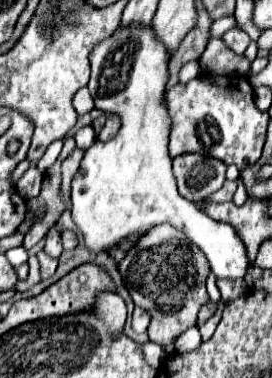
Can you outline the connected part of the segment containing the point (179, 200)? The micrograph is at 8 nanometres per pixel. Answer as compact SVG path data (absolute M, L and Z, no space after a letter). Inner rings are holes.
M151 24L119 26L109 38L101 40L91 50L91 80L87 88L93 96L95 108L119 116L121 128L111 140L97 140L85 150L79 172L71 182L71 216L83 232L87 248L93 252L107 250L125 238L169 222L183 230L187 238L203 250L217 278L243 278L249 260L245 244L239 240L233 226L211 220L177 192L167 150L171 130L171 118L165 104L169 60L171 54L167 52L167 46L157 40ZM131 42L135 42L137 48Z

